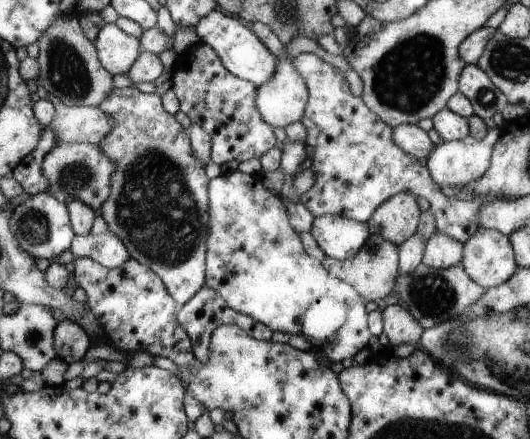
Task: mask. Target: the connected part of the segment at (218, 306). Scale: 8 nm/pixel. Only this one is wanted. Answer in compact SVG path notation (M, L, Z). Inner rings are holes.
M205 285L189 302L186 302L177 310L176 317L178 323L185 328L190 339L193 340L193 354L195 359L201 363L208 363L210 361L212 337L217 327L235 325L249 333L254 339L262 341L270 341L274 335L274 332L260 320L238 312L234 307L227 304L221 295L218 295L216 291Z

